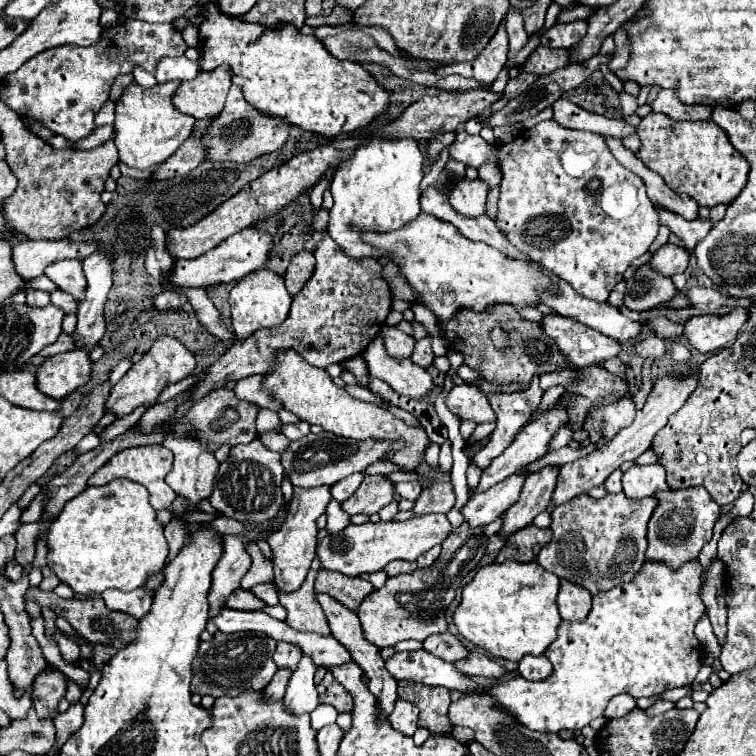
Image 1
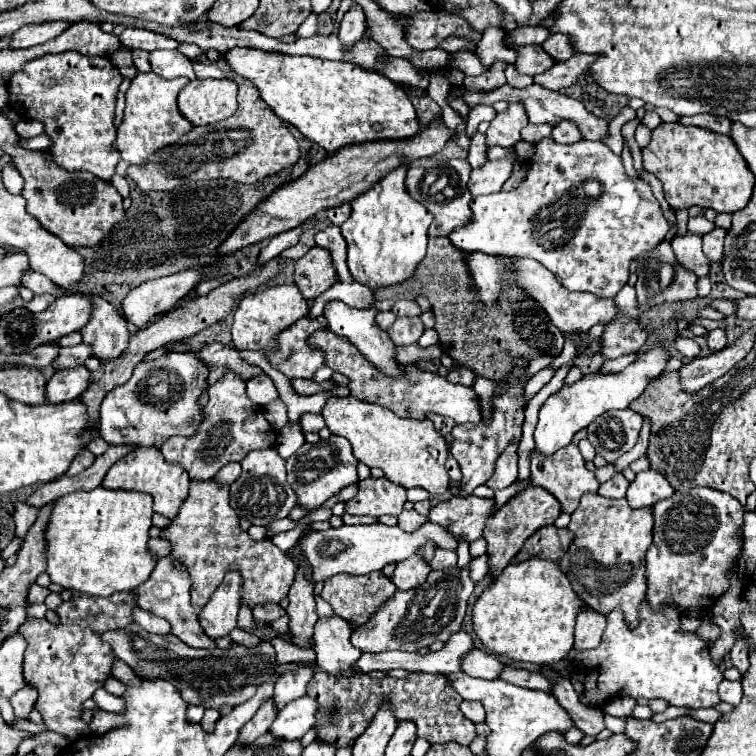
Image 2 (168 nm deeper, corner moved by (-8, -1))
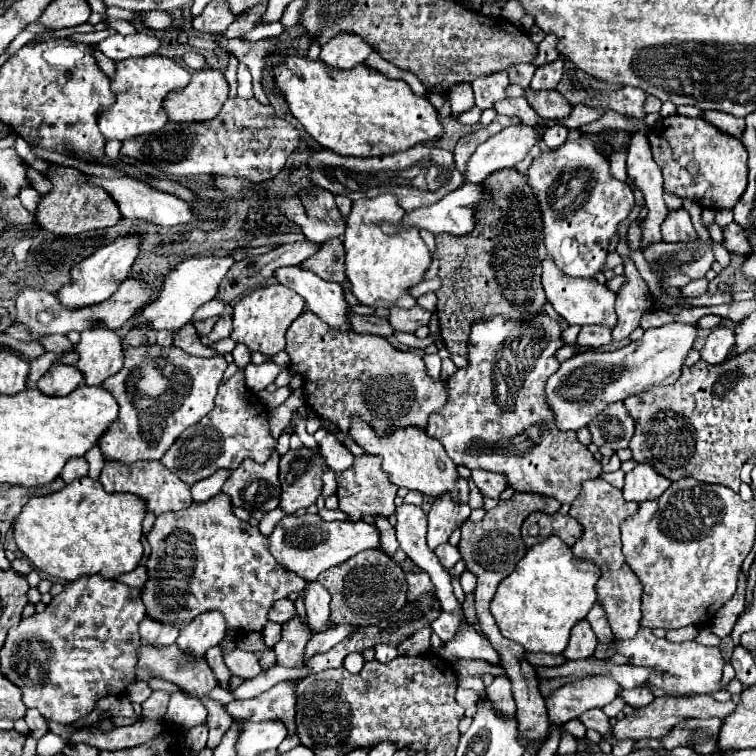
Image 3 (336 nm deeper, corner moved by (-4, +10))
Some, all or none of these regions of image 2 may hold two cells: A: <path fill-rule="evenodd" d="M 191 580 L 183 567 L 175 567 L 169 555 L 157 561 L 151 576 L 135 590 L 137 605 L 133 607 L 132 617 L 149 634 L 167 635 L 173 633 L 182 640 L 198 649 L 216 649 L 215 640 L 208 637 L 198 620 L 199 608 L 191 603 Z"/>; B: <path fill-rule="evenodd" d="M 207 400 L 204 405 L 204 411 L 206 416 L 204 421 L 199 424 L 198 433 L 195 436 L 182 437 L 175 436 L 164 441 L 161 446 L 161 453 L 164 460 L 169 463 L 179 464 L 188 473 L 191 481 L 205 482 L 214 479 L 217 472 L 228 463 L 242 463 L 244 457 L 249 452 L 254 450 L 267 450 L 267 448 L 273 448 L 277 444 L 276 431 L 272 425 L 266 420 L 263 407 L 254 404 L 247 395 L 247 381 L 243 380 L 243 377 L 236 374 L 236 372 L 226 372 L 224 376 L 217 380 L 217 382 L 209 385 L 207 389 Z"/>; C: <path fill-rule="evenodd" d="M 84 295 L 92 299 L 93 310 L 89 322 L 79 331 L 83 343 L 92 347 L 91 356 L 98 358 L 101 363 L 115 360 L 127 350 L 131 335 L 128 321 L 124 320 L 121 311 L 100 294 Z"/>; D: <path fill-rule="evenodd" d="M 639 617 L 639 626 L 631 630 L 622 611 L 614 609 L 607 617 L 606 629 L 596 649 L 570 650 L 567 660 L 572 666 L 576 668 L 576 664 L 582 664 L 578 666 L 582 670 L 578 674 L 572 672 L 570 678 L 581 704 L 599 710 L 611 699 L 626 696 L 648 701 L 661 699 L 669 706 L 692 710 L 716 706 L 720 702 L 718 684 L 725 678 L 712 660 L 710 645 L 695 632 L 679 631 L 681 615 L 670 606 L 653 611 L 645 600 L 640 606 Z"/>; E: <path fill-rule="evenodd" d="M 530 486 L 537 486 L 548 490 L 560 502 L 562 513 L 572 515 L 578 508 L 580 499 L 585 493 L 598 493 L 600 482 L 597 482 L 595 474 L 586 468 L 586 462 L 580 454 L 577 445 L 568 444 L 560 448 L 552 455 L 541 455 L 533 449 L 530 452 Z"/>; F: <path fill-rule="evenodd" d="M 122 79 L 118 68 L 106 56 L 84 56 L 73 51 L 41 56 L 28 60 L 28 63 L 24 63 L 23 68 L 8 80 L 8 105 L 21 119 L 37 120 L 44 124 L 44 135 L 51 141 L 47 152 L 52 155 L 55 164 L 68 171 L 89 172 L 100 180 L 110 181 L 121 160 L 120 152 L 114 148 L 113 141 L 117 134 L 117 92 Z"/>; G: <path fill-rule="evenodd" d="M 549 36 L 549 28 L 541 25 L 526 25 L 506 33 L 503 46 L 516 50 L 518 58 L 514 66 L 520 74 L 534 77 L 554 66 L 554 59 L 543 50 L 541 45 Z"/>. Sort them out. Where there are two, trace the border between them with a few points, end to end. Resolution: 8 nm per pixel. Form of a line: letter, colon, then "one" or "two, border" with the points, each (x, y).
A: two, border (137, 605), (163, 617), (170, 625), (171, 632)
B: one
C: one
D: one
E: one
F: one
G: two, border (504, 41), (519, 45), (540, 45)

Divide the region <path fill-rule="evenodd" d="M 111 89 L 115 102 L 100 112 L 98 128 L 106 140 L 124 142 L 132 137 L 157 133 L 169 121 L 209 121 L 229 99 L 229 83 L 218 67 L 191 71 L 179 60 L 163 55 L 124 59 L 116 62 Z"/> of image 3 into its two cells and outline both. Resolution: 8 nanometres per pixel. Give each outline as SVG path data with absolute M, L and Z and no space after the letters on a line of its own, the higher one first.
M163 55L124 59L116 62L115 77L111 80L111 89L115 102L100 112L98 128L106 140L124 142L132 137L157 133L169 122L167 109L163 101L168 93L188 85L192 78L191 70L179 60Z
M218 67L192 71L188 85L168 93L163 101L169 121L209 121L229 99L229 83Z

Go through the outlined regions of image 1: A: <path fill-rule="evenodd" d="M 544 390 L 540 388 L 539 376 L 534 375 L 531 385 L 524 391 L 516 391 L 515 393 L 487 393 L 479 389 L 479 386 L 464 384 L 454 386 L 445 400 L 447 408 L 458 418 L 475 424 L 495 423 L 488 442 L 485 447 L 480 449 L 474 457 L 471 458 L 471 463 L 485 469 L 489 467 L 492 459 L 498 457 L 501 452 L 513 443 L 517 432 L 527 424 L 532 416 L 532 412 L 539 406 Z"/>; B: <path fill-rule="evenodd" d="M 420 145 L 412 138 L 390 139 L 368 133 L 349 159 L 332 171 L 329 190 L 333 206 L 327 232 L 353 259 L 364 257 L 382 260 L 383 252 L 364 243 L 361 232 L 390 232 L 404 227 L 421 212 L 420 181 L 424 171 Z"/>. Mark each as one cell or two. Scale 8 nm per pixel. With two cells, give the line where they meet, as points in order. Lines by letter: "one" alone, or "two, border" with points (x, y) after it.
A: two, border (487, 394), (486, 398), (495, 414), (495, 423)
B: one

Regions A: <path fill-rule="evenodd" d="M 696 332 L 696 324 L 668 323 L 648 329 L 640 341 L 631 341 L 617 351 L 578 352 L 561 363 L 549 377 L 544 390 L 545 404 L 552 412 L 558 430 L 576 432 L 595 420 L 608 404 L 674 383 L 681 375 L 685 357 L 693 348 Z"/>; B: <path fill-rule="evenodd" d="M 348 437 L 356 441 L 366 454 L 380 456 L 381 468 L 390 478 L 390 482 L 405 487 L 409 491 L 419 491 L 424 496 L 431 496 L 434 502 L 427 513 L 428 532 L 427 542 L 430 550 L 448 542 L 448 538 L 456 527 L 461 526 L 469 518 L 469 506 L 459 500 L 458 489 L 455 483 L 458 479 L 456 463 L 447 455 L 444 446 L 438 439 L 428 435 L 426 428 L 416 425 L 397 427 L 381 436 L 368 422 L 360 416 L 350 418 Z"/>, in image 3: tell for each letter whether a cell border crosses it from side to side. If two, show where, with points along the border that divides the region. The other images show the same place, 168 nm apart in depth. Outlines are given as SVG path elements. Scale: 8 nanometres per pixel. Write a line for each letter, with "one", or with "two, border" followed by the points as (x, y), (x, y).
A: one
B: two, border (434, 498), (441, 493), (449, 492), (458, 500)

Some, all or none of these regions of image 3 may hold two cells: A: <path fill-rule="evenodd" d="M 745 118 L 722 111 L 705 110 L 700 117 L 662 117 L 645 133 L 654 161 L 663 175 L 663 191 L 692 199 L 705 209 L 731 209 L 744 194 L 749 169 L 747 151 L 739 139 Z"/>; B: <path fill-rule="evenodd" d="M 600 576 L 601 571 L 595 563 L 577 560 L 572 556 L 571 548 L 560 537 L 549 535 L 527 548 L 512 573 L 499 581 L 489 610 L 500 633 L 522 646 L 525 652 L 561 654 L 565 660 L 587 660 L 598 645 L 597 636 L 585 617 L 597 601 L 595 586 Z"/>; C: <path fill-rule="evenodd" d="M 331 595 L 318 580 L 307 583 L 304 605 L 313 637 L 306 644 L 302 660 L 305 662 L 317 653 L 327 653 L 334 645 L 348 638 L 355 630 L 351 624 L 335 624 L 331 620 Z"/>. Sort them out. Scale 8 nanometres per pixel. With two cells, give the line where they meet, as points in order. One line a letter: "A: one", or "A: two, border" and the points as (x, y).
A: two, border (700, 118), (704, 118), (722, 131), (738, 138)
B: two, border (584, 618), (578, 620), (569, 630), (567, 645), (563, 649), (562, 654)
C: two, border (337, 624), (328, 631), (313, 634)

